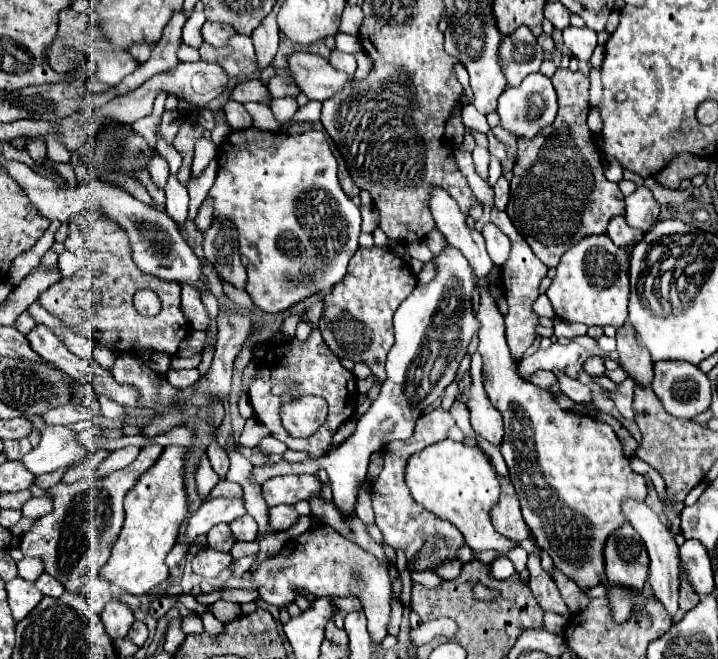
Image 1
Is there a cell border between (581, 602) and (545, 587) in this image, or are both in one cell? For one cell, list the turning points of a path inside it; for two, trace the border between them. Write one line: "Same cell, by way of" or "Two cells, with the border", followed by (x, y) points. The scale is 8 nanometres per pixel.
Two cells, with the border (548, 573), (551, 580), (557, 585), (561, 598), (563, 598), (569, 610), (573, 613)

